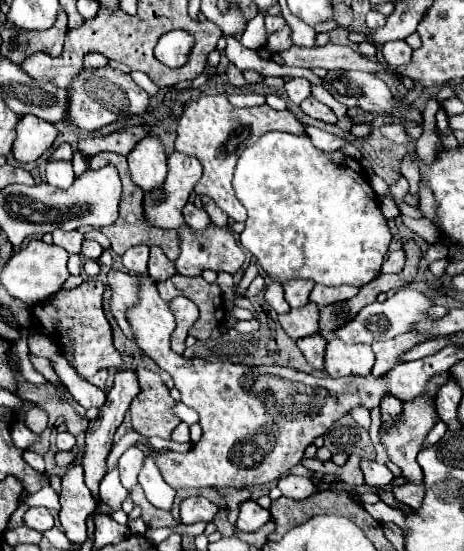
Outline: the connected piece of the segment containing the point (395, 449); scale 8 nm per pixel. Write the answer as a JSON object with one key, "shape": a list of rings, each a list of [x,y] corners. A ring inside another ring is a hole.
{"shape":[[[447,372],[445,374],[441,374],[439,378],[435,378],[435,382],[433,384],[429,384],[429,392],[425,392],[425,396],[419,396],[419,400],[415,400],[415,402],[411,402],[411,404],[403,404],[403,416],[401,416],[401,422],[395,426],[395,428],[391,428],[391,432],[379,432],[381,434],[381,442],[383,442],[383,446],[385,446],[385,450],[387,450],[387,454],[389,454],[389,458],[391,458],[391,462],[395,462],[401,470],[403,470],[403,476],[407,478],[407,482],[411,482],[411,484],[421,484],[423,482],[423,472],[421,472],[421,468],[419,468],[419,464],[417,464],[417,452],[421,450],[421,446],[423,446],[423,440],[425,440],[425,436],[429,434],[429,430],[433,428],[433,424],[439,420],[439,416],[437,416],[437,412],[435,412],[435,406],[433,406],[433,396],[437,394],[437,388],[447,380]]]}

